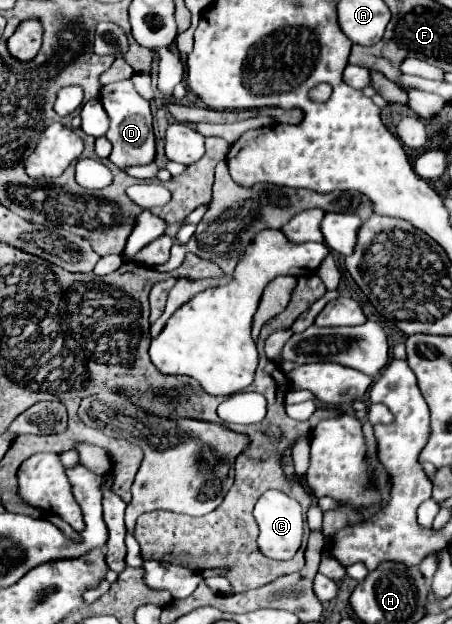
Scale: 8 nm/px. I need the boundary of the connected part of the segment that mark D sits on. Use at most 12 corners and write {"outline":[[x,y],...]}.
{"outline":[[131,81],[105,85],[108,159],[123,171],[153,163],[149,101]]}

